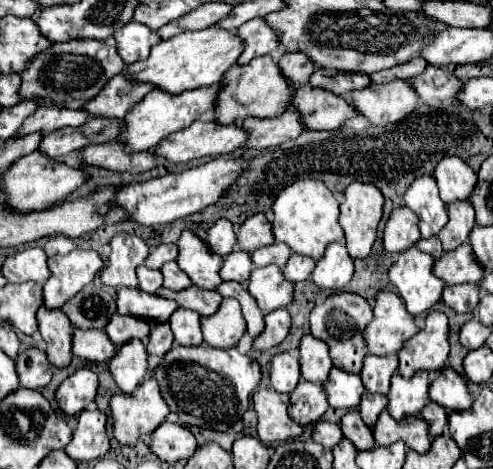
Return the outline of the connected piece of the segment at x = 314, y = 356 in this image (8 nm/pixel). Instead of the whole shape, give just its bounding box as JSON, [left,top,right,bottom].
[300,334,332,382]

